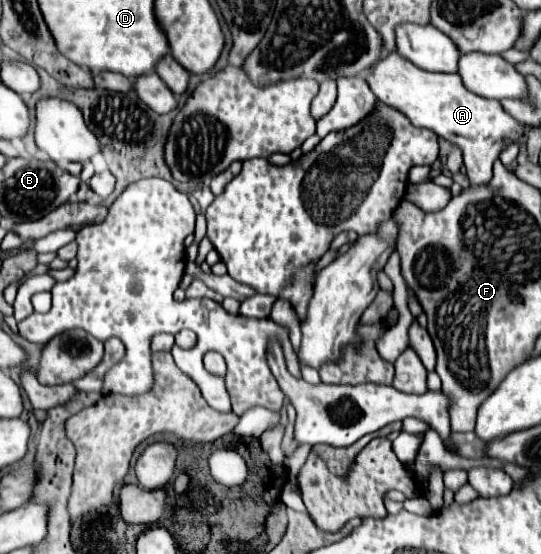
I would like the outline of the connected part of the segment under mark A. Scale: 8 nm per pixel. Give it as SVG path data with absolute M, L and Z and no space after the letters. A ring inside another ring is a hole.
M397 52L381 58L375 68L371 70L371 74L365 78L373 90L373 94L397 108L399 112L403 112L415 126L419 128L429 128L433 130L437 136L445 138L451 144L457 144L463 152L463 160L465 160L465 168L467 168L467 176L471 180L471 184L479 186L479 184L487 184L493 176L493 162L499 158L499 154L505 148L505 140L517 142L523 134L525 134L525 124L515 120L511 114L505 112L505 108L497 102L497 100L487 100L481 98L473 92L469 92L461 80L459 74L441 74L441 72L429 72L429 70L421 70L419 66L413 66L409 60L405 60L403 56L399 56Z

